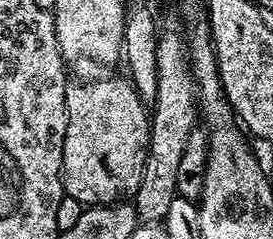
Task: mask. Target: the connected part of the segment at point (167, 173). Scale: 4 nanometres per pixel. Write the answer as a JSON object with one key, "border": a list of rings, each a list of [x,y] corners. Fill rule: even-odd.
{"border":[[[167,33],[158,38],[157,99],[151,118],[151,138],[147,144],[145,171],[133,195],[135,213],[143,223],[159,223],[167,216],[169,203],[177,196],[177,166],[189,135],[197,127],[197,94],[191,74],[191,58],[187,56],[187,43],[182,36]]]}

